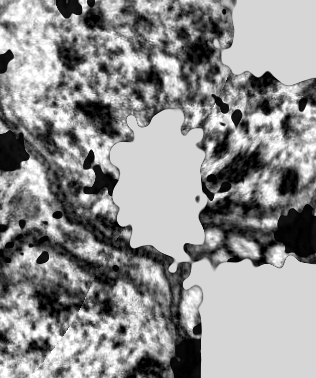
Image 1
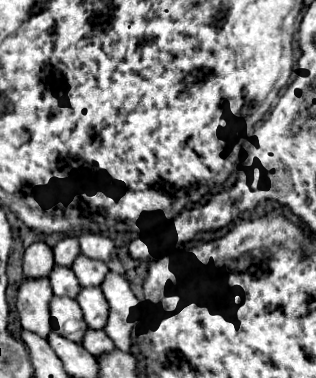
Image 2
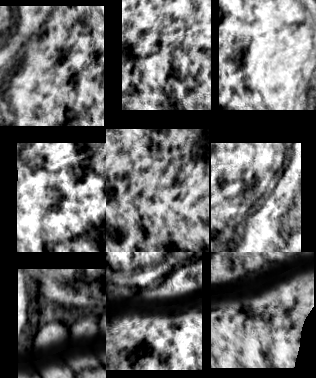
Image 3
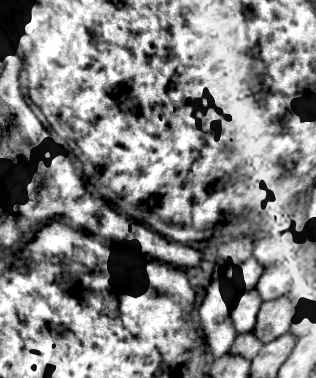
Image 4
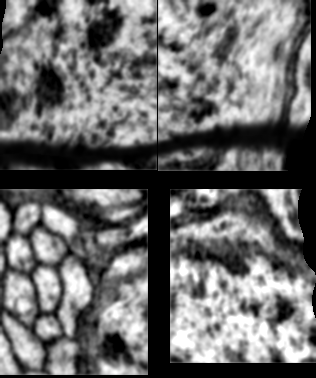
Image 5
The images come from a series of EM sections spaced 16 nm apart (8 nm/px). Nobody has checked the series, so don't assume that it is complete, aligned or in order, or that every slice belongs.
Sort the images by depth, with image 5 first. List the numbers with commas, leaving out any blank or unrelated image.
5, 2, 1, 3, 4

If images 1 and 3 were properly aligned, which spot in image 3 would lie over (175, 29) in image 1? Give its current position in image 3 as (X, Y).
(149, 30)

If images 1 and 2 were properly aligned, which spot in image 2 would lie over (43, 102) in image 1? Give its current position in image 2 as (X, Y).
(247, 65)

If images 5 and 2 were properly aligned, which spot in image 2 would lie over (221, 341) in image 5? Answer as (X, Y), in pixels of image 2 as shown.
(250, 342)

